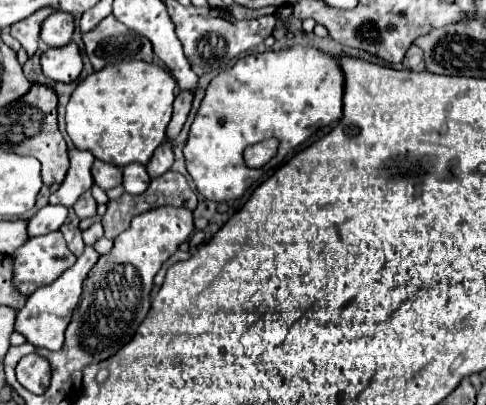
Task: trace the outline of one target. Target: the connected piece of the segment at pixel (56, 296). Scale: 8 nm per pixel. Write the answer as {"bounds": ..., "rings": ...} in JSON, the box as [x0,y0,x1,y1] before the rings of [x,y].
{"bounds":[16,247,100,351],"rings":[[[86,247],[84,253],[76,259],[76,263],[70,269],[66,269],[52,285],[36,289],[36,293],[32,293],[28,297],[26,305],[16,315],[16,331],[22,333],[28,339],[28,343],[50,349],[50,351],[58,351],[62,347],[64,331],[66,331],[70,317],[82,295],[82,283],[84,283],[86,275],[90,273],[90,269],[96,265],[98,257],[100,255],[92,247]]]}

